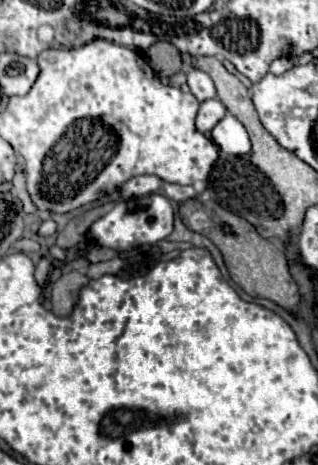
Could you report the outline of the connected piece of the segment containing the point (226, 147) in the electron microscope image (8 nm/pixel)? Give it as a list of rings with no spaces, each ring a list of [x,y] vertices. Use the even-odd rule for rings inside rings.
[[[226,114],[214,128],[212,128],[214,144],[226,154],[248,154],[250,152],[250,138],[242,122],[230,114]]]

